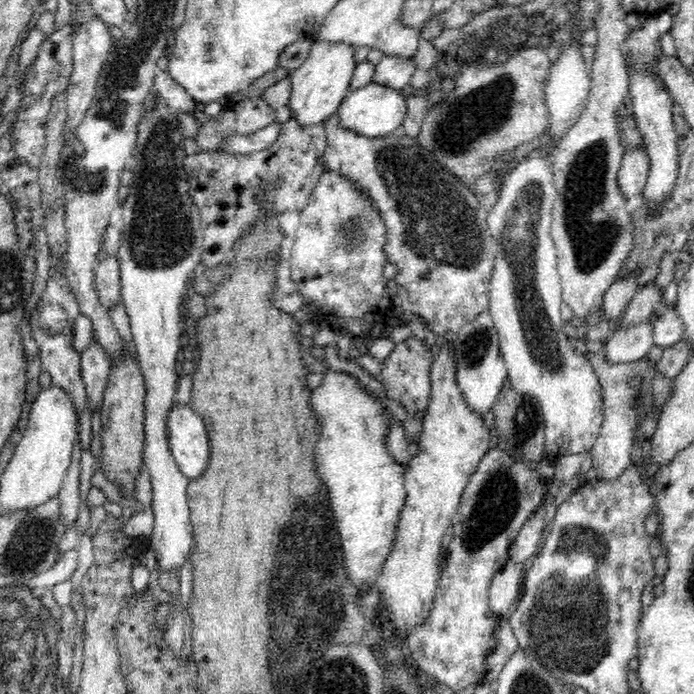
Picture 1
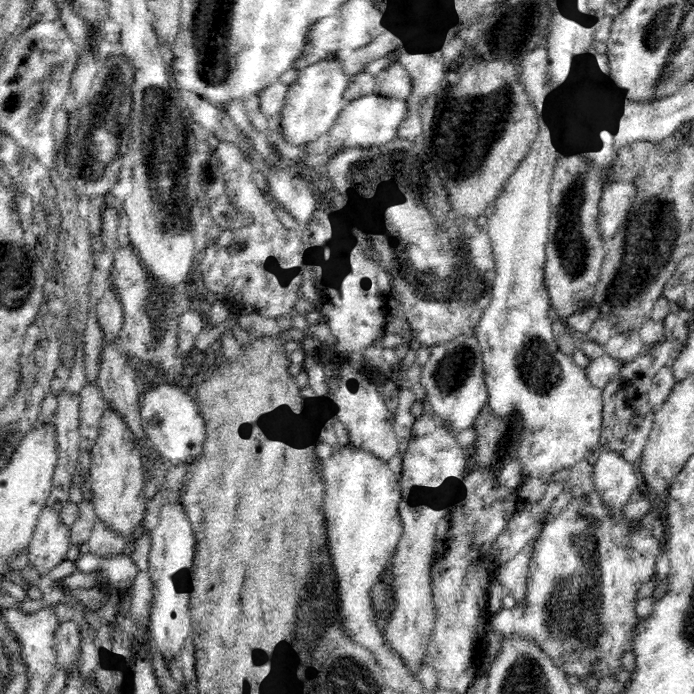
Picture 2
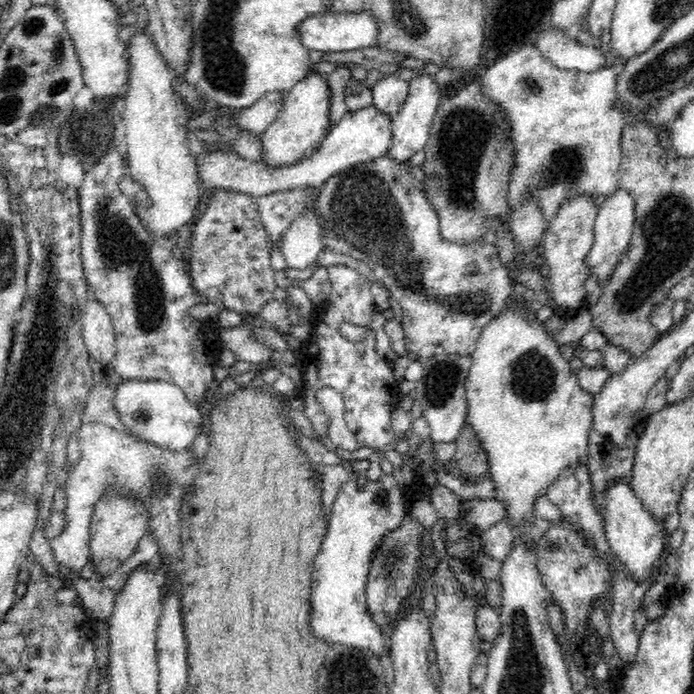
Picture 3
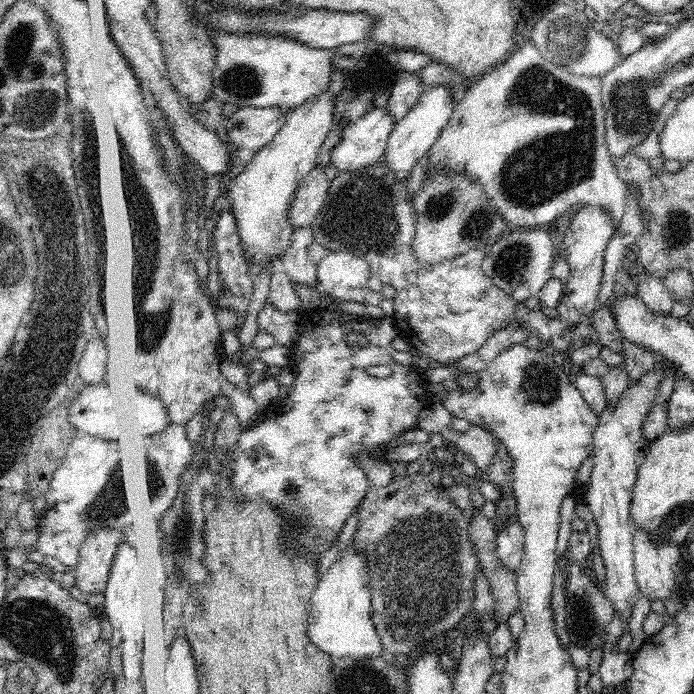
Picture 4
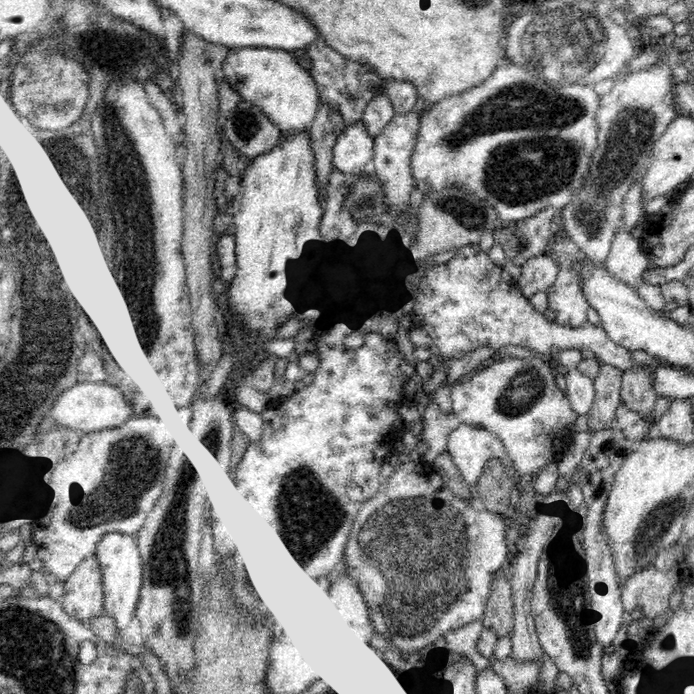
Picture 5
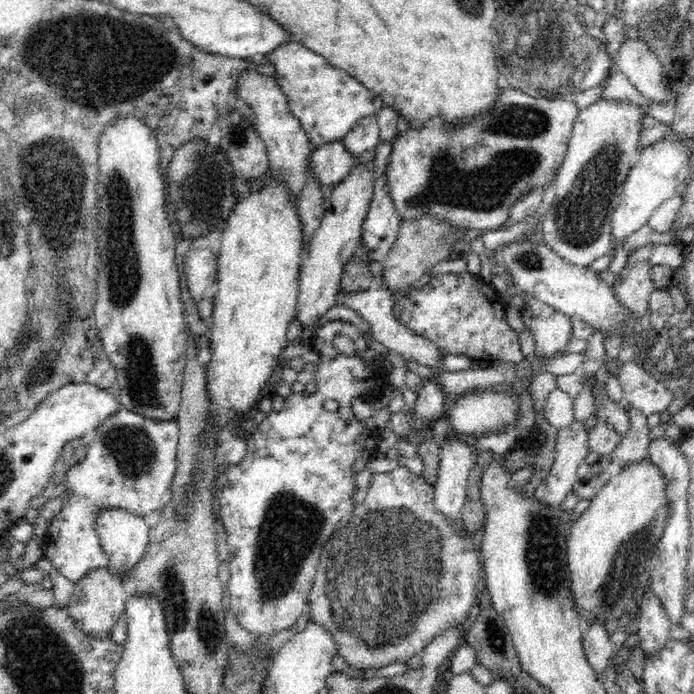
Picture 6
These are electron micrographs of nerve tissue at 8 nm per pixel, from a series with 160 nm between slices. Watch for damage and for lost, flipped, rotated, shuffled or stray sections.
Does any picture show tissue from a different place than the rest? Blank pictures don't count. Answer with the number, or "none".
none

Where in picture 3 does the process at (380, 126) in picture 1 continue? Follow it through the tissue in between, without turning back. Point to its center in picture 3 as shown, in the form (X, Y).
(361, 136)

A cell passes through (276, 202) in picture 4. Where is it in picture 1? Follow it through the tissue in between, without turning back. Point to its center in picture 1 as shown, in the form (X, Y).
(318, 88)

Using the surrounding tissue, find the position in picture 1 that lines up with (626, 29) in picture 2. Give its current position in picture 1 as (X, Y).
(632, 30)

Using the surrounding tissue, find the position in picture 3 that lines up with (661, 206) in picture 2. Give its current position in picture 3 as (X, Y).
(673, 197)

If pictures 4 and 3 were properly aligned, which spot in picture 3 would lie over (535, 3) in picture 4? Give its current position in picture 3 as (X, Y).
(521, 13)

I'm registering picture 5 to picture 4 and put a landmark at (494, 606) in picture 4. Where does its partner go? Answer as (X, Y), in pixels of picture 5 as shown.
(488, 595)

